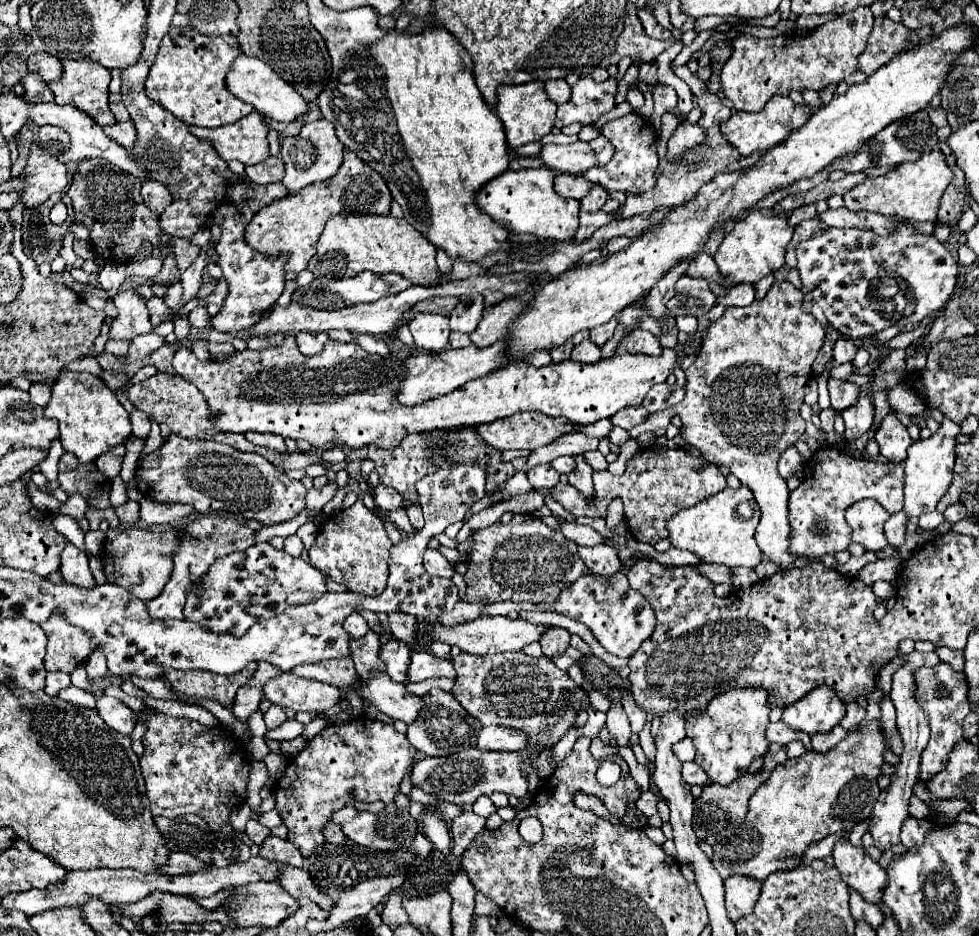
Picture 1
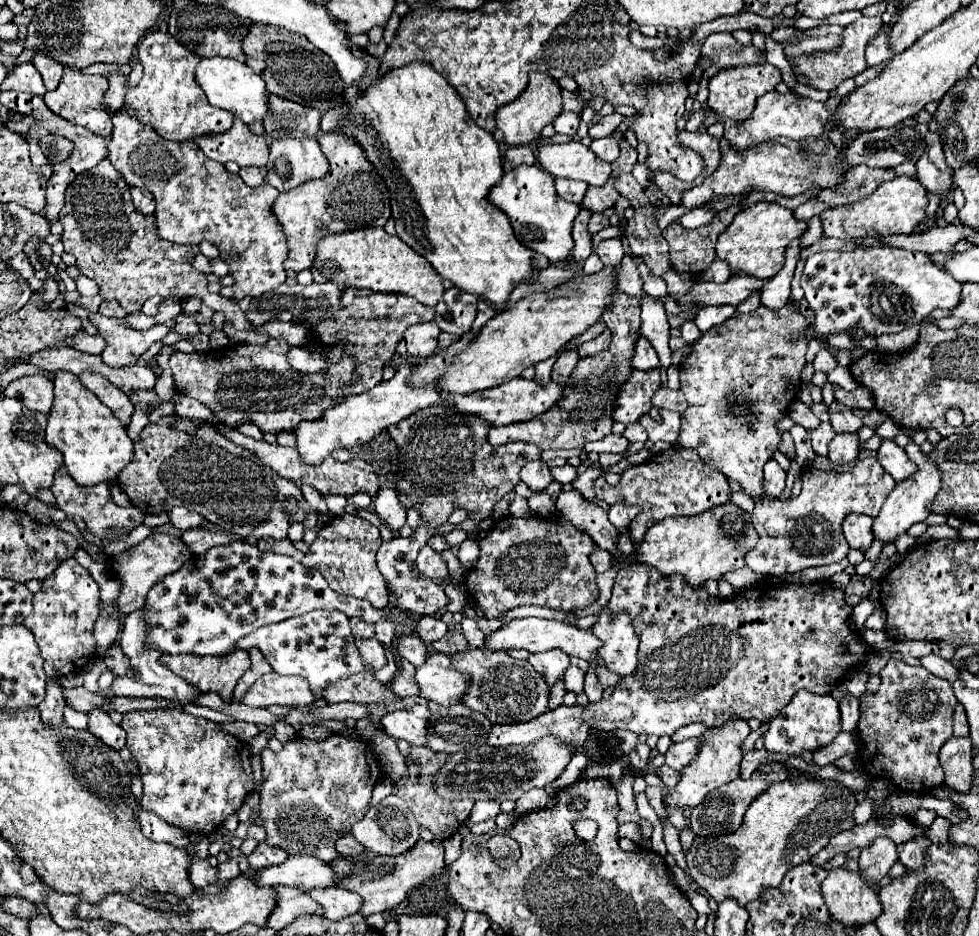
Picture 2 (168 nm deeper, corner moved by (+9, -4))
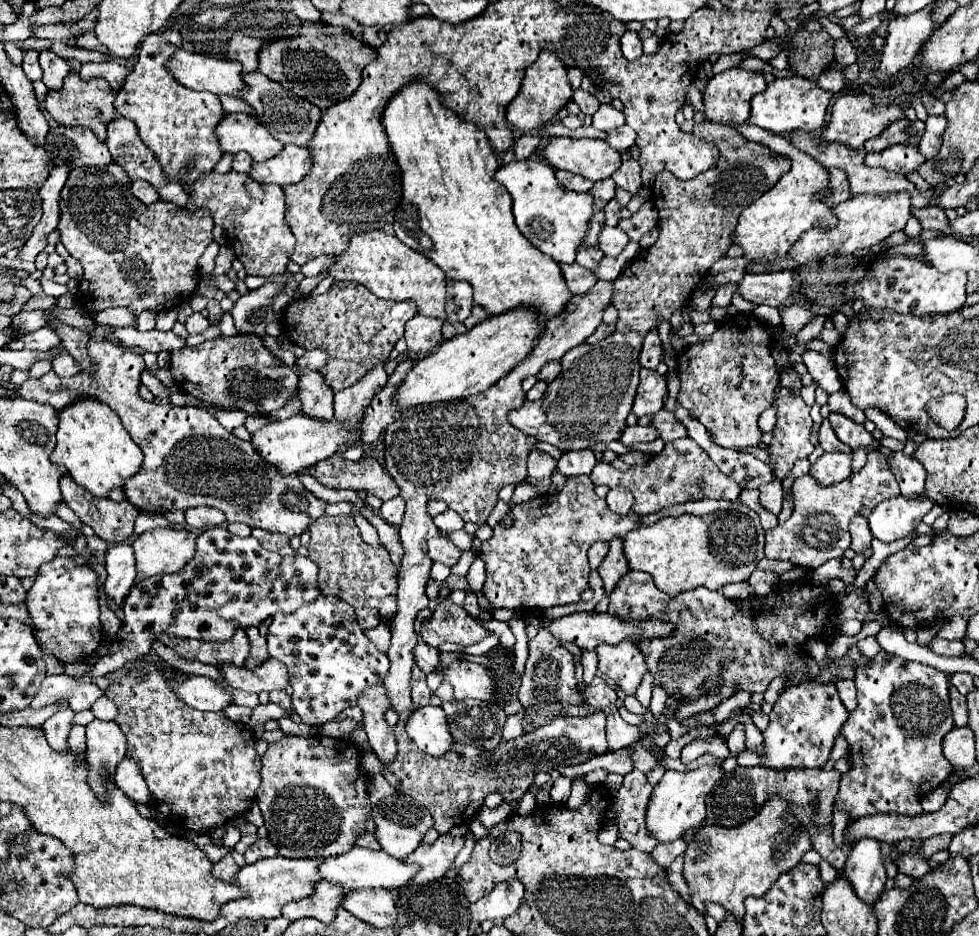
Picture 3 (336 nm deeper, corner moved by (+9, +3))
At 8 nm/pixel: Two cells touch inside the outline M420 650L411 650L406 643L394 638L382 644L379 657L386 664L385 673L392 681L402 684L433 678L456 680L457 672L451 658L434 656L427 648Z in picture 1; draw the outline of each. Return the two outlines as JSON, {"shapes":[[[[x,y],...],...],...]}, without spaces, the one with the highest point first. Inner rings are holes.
{"shapes":[[[[394,638],[391,639],[386,645],[381,645],[379,657],[386,664],[385,673],[392,681],[402,684],[407,682],[407,669],[411,662],[411,648],[406,643]]],[[[427,648],[411,650],[411,662],[407,669],[407,682],[421,682],[433,678],[456,680],[454,664],[451,658],[434,656]]]]}

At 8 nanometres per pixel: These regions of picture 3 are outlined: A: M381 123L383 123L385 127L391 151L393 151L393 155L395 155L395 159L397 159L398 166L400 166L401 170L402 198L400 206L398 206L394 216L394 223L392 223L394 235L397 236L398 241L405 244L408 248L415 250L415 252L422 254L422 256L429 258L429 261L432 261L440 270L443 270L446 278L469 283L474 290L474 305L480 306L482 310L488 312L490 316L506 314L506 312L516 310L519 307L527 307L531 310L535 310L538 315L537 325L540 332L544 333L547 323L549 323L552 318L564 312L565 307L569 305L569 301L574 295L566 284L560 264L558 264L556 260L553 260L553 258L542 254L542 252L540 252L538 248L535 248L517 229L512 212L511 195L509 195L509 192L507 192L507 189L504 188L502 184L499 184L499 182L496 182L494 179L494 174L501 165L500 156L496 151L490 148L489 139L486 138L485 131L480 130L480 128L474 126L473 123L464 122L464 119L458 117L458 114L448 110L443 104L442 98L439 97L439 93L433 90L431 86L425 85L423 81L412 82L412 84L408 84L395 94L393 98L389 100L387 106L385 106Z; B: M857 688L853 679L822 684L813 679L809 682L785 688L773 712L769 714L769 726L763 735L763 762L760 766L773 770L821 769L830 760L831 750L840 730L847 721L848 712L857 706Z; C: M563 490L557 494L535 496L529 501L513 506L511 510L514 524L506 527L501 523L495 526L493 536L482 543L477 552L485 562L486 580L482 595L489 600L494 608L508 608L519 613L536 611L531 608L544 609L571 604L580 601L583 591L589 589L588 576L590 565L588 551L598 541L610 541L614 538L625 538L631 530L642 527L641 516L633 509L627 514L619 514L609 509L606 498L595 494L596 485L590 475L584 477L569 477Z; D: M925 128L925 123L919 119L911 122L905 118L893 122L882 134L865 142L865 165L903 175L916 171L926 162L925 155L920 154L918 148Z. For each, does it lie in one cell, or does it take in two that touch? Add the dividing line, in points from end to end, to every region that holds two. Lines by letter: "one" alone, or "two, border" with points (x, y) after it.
A: one
B: two, border (835, 682), (842, 704), (848, 711)
C: one
D: two, border (917, 145), (913, 143), (897, 143), (889, 145), (880, 151), (866, 153)

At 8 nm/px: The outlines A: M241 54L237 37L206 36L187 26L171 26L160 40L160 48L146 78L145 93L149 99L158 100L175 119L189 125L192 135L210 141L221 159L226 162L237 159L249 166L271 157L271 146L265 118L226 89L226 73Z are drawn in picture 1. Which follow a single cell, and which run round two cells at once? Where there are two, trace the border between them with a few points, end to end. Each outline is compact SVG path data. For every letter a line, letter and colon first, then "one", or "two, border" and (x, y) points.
A: two, border (254, 111), (252, 110), (238, 120), (221, 124), (217, 127), (189, 126)

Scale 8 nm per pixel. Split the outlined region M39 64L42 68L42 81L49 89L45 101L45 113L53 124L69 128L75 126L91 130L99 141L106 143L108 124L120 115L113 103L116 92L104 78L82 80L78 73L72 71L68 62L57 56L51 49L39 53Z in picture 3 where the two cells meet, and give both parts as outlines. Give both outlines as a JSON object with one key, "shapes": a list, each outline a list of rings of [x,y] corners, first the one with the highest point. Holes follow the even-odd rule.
{"shapes":[[[[51,49],[39,53],[39,64],[42,68],[42,81],[49,91],[63,87],[64,78],[72,69],[68,62],[57,56]]],[[[71,71],[64,78],[62,88],[48,92],[44,99],[45,113],[53,124],[69,128],[85,127],[91,130],[99,141],[106,143],[108,124],[120,117],[113,107],[115,98],[114,88],[104,78],[95,77],[85,81],[79,77],[78,73]]]]}

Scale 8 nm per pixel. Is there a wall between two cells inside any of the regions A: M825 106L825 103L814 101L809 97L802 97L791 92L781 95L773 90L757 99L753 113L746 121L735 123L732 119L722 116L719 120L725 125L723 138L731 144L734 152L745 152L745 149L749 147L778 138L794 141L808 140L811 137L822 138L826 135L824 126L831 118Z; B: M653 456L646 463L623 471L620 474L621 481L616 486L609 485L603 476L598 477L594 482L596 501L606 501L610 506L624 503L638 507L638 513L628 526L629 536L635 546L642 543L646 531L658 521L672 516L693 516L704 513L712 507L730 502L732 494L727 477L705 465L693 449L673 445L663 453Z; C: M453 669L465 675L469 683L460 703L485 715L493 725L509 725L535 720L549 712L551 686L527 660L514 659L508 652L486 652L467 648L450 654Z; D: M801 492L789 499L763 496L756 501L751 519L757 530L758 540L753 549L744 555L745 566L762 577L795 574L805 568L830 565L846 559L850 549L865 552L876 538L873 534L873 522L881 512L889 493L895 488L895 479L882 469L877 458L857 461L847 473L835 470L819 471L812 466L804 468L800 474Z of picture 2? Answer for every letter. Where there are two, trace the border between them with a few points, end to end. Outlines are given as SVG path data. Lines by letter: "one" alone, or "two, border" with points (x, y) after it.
A: one
B: one
C: one
D: two, border (874, 517), (854, 511), (850, 512), (842, 520), (841, 530), (850, 548)

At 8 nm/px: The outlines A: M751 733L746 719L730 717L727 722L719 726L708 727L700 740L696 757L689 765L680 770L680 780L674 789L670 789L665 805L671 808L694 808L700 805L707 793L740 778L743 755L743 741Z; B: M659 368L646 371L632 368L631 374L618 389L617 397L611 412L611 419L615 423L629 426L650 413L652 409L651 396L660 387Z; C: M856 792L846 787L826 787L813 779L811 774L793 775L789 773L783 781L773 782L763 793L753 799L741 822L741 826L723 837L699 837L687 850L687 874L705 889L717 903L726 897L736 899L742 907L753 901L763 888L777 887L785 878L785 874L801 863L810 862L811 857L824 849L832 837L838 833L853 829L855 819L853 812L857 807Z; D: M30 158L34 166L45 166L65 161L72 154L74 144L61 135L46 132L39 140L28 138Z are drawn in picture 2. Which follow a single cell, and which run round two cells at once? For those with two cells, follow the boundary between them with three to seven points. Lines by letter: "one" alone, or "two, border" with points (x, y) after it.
A: one
B: one
C: one
D: two, border (38, 140), (40, 151), (50, 163)

